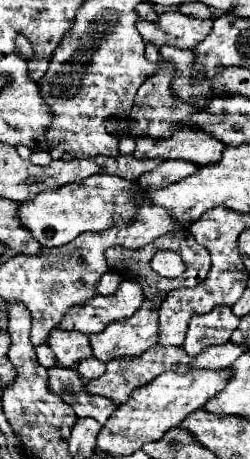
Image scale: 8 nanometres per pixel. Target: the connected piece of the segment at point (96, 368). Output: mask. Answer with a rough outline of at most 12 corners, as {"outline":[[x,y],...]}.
{"outline":[[97,358],[77,362],[83,378],[93,380],[105,372],[105,364]]}

